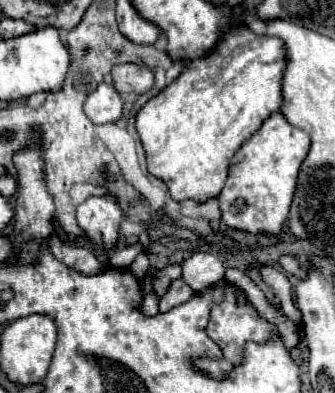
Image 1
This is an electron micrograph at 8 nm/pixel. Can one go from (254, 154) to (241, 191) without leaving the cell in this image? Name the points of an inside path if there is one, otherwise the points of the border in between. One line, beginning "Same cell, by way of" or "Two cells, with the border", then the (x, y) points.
Same cell, by way of (246, 171)

